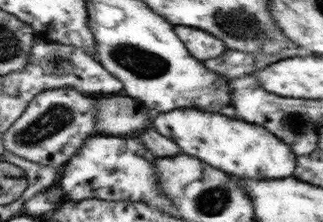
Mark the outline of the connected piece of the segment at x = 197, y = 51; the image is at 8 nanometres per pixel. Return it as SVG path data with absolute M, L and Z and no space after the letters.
M175 26L179 37L187 46L188 51L192 53L197 60L207 60L217 58L225 52L225 46L221 40L215 36L207 34L205 30L187 26Z

